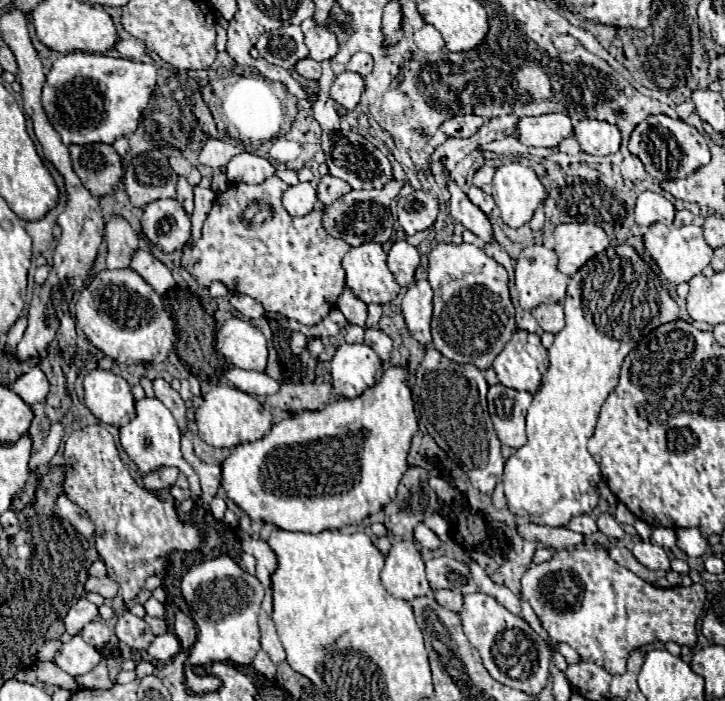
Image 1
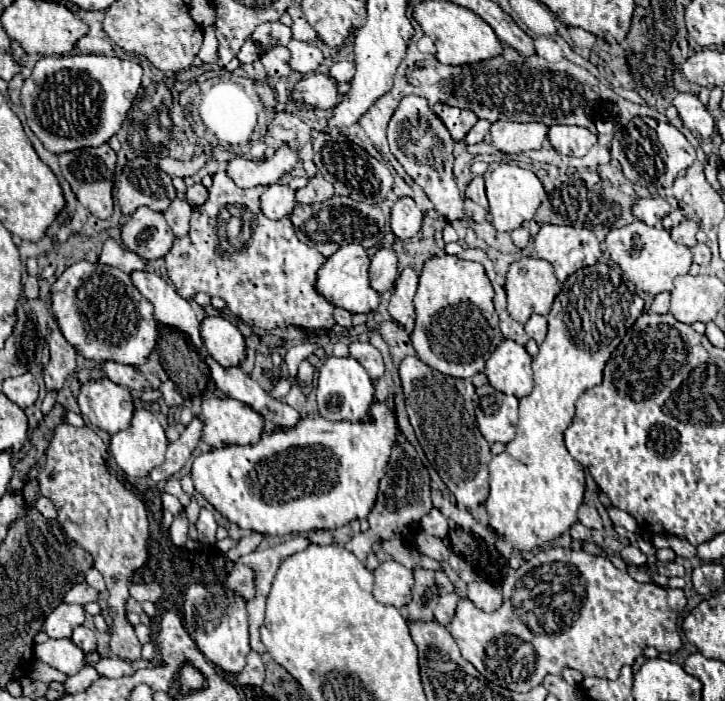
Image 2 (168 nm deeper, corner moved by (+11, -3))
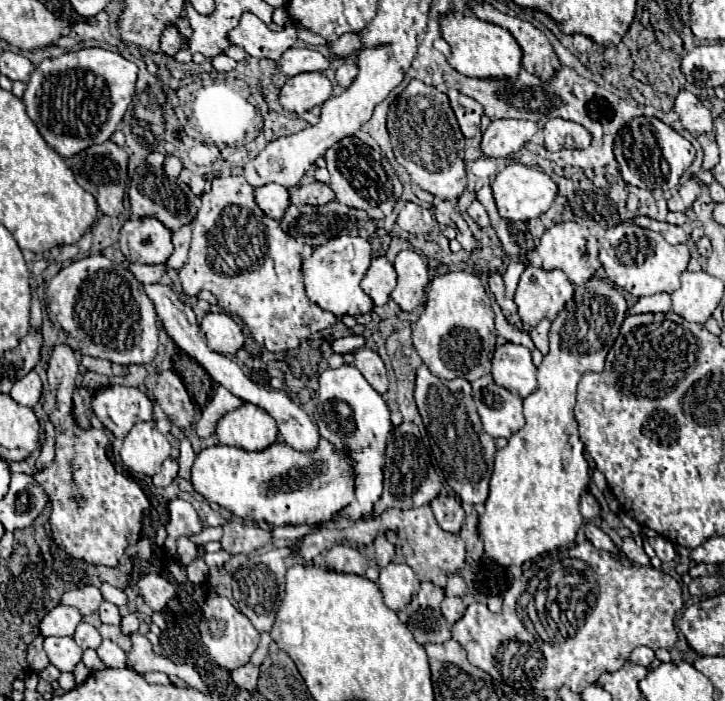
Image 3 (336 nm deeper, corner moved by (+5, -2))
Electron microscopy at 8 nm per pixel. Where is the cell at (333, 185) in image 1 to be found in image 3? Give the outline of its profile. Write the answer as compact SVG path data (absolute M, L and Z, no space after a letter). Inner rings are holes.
M319 181L309 183L309 185L299 185L299 187L291 189L289 195L291 195L289 201L293 205L313 205L313 207L325 205L325 203L335 199L333 189L329 185L325 185L325 183L319 183Z

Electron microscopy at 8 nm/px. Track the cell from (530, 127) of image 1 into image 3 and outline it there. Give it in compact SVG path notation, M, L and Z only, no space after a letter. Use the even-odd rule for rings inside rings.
M493 119L481 139L481 153L485 157L507 157L519 151L539 131L537 123L523 119Z

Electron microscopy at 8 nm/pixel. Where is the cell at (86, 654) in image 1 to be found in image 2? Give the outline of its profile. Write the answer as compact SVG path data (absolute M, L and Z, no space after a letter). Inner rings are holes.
M47 640L35 646L35 656L49 664L51 668L73 676L85 668L85 654L83 650L73 644L71 640Z

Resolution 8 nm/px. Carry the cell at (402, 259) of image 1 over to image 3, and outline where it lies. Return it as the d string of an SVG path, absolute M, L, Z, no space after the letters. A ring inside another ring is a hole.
M377 257L371 261L367 275L361 281L361 289L371 297L373 305L385 305L389 301L391 291L395 289L395 269L385 257Z

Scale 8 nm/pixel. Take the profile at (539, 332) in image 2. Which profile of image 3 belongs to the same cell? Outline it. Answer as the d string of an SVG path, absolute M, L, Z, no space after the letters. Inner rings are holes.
M543 319L537 327L533 327L531 331L529 331L529 335L531 335L531 339L533 339L533 343L535 343L535 347L543 353L543 355L547 355L547 351L549 351L549 341L547 341L547 333L549 333L549 321L547 319Z

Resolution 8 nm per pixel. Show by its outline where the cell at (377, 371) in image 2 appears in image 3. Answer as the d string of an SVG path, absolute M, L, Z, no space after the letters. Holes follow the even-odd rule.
M359 349L355 353L355 367L361 371L361 375L367 379L367 383L377 391L377 393L385 393L387 391L387 373L385 373L385 365L381 361L381 357L371 351L371 349Z

